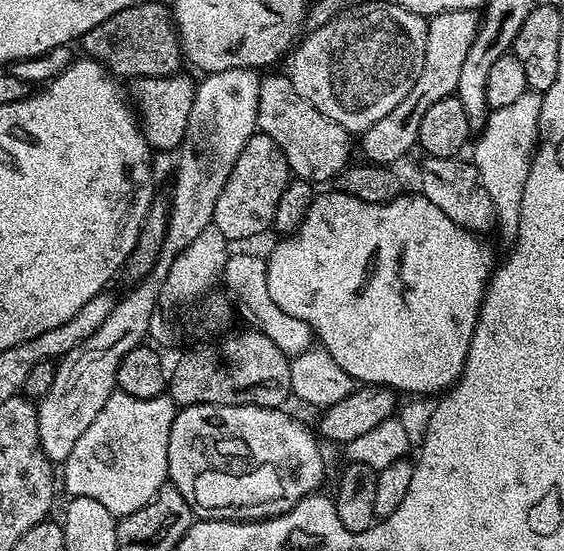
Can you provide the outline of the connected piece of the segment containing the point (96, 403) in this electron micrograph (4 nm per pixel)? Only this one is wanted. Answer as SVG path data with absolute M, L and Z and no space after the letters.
M228 68L224 72L206 74L203 79L195 85L184 140L176 154L178 171L174 174L174 195L168 198L170 223L166 226L166 240L152 272L143 281L135 283L131 291L115 303L108 319L92 336L57 361L52 387L37 403L40 448L51 464L65 464L68 456L72 456L72 448L76 448L76 441L96 420L108 396L115 393L115 376L120 360L147 339L150 320L160 304L161 286L166 282L172 262L178 253L188 248L204 229L212 225L216 200L220 200L224 184L228 184L232 164L236 156L244 152L246 141L258 130L258 100L262 83L258 70Z

